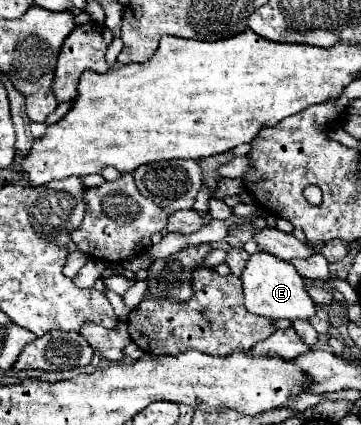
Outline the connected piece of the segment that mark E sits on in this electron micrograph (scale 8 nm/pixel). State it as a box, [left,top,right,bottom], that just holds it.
[241,251,317,321]

